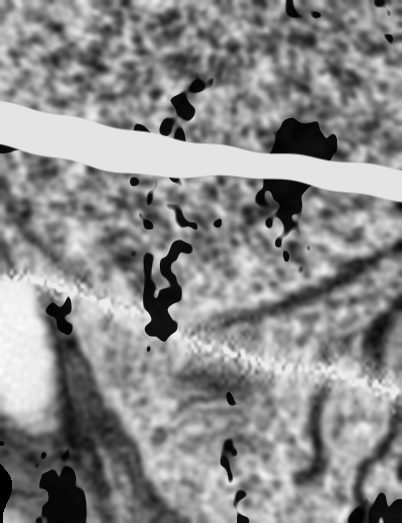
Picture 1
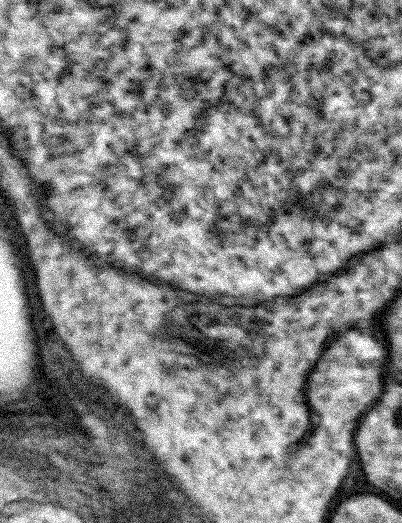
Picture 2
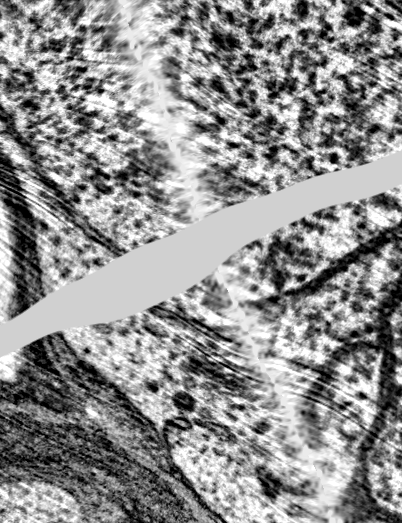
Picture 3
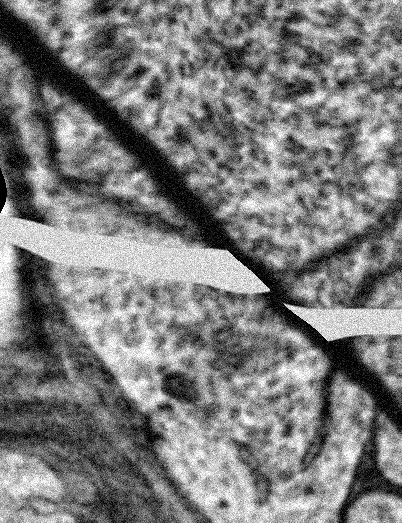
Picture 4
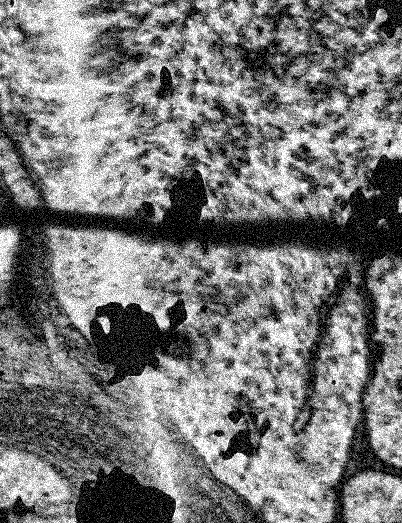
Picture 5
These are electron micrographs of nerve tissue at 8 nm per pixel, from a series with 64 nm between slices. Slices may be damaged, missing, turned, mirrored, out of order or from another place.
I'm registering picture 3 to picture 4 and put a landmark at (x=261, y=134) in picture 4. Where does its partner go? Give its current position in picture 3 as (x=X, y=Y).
(x=277, y=106)

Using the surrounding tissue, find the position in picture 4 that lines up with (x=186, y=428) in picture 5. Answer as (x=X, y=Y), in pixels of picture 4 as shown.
(x=180, y=471)

